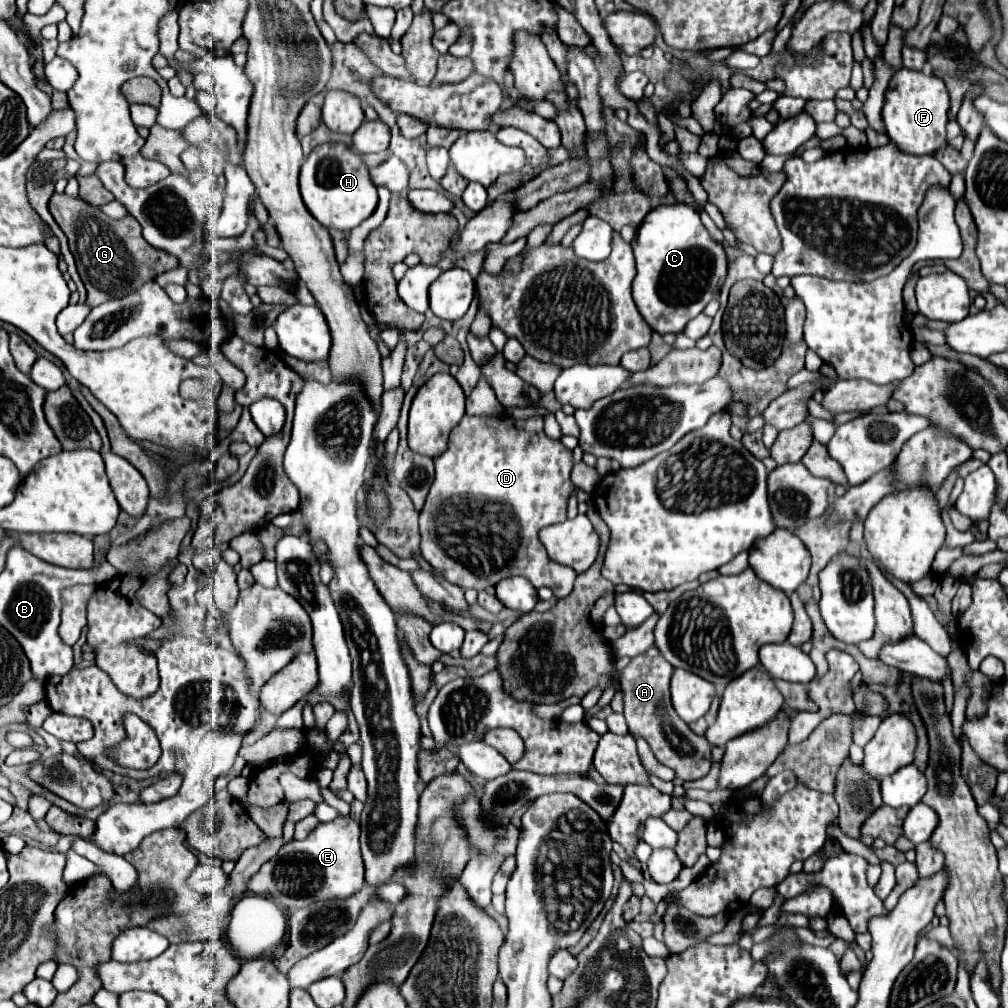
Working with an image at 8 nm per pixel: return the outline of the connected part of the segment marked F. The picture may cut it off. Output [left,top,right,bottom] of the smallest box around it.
[883,68,949,154]

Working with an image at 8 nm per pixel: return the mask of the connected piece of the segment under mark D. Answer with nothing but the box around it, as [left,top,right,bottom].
[419,416,577,598]

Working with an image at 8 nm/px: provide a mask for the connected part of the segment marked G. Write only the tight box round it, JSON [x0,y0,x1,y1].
[49,194,179,308]

